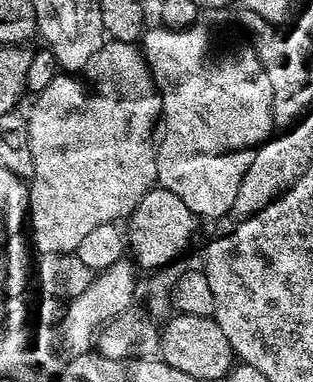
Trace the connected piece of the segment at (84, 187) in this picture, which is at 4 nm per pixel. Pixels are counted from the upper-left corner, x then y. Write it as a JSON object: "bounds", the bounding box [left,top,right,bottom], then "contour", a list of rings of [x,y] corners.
{"bounds":[26,40,162,254],"contour":[[[107,40],[87,63],[84,76],[86,85],[78,75],[59,75],[52,79],[33,98],[34,106],[28,109],[26,122],[34,164],[34,176],[28,181],[28,225],[33,248],[39,254],[74,253],[83,238],[100,224],[129,218],[146,192],[155,188],[158,179],[156,126],[162,112],[162,98],[154,88],[139,46],[129,41]]]}

